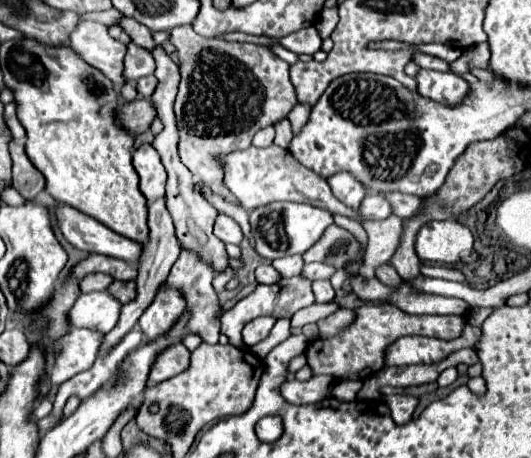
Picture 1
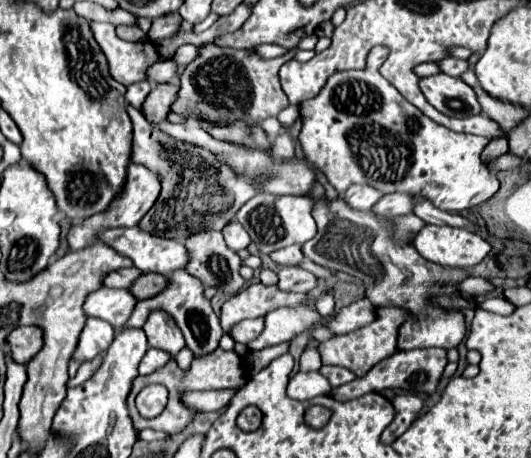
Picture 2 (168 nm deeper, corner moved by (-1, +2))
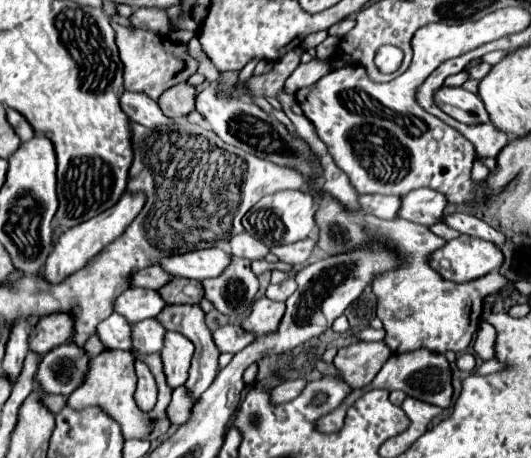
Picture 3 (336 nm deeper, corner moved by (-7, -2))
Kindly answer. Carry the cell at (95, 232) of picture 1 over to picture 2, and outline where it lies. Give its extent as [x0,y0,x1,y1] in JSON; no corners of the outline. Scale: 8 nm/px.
[100,228,188,274]

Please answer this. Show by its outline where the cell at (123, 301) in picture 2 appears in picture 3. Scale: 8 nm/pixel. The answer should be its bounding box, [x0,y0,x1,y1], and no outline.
[114,288,166,324]

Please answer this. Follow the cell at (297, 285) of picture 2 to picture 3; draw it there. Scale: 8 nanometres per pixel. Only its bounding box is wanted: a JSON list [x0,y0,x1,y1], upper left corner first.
[266,276,298,300]

